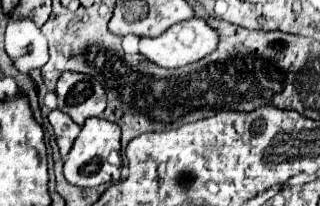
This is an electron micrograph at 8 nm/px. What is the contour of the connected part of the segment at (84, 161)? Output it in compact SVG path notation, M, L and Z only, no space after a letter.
M88 118L88 122L82 126L82 132L74 140L74 146L64 162L64 176L68 182L74 182L74 186L90 188L98 184L112 184L120 180L122 172L122 156L120 156L120 126L114 122L108 122L104 118Z

